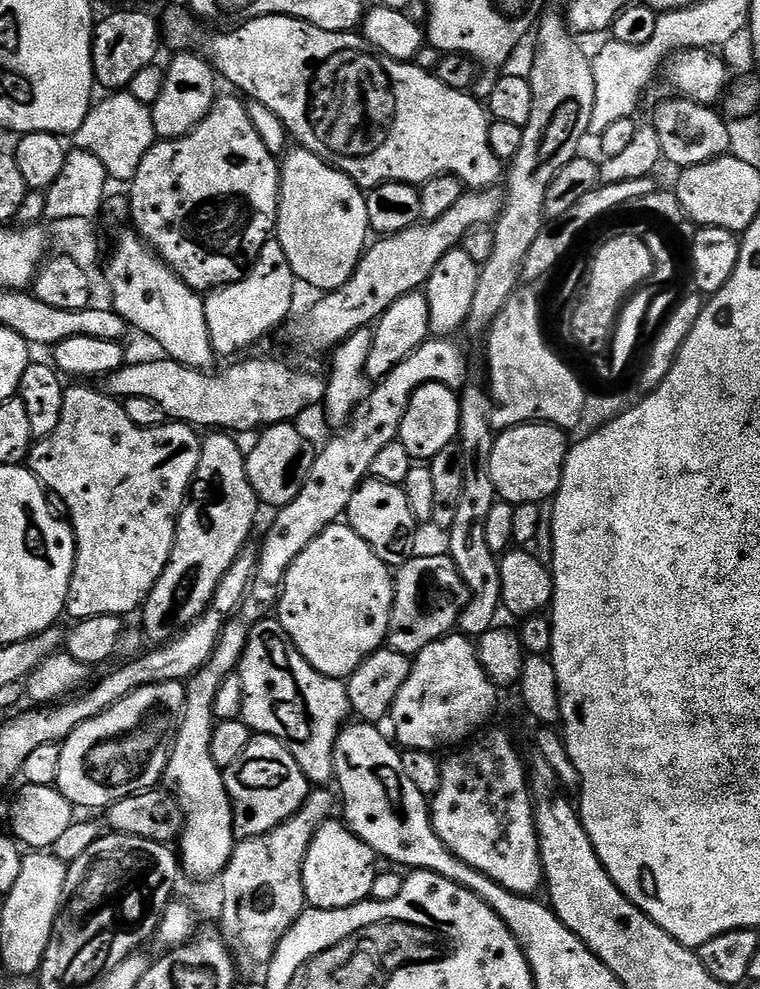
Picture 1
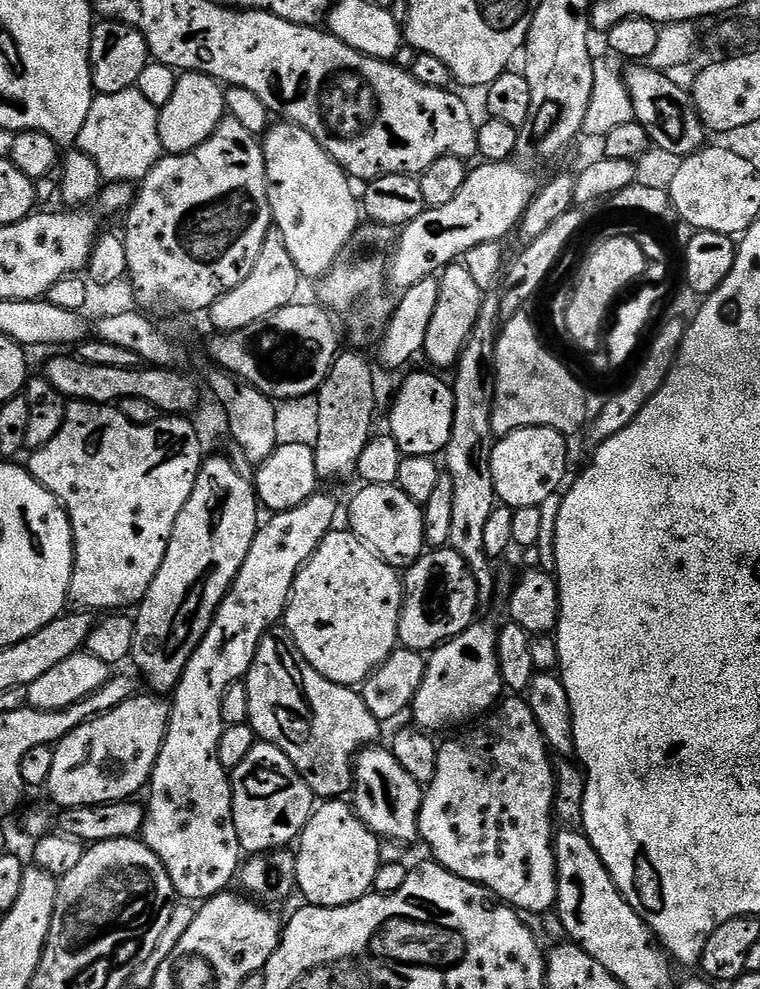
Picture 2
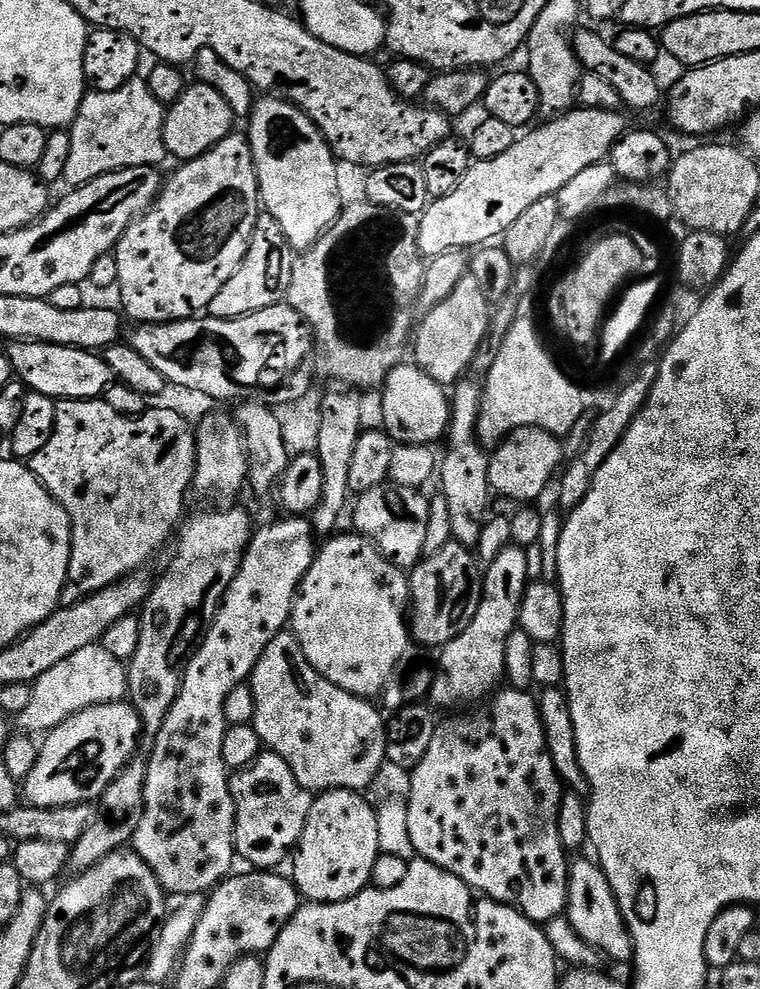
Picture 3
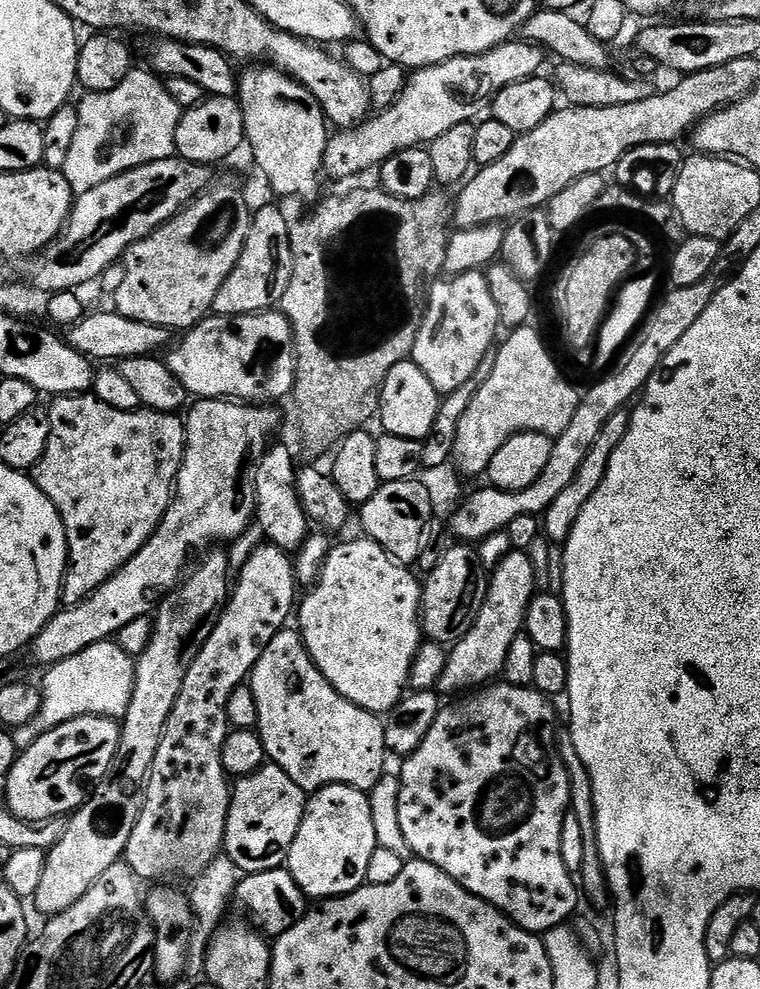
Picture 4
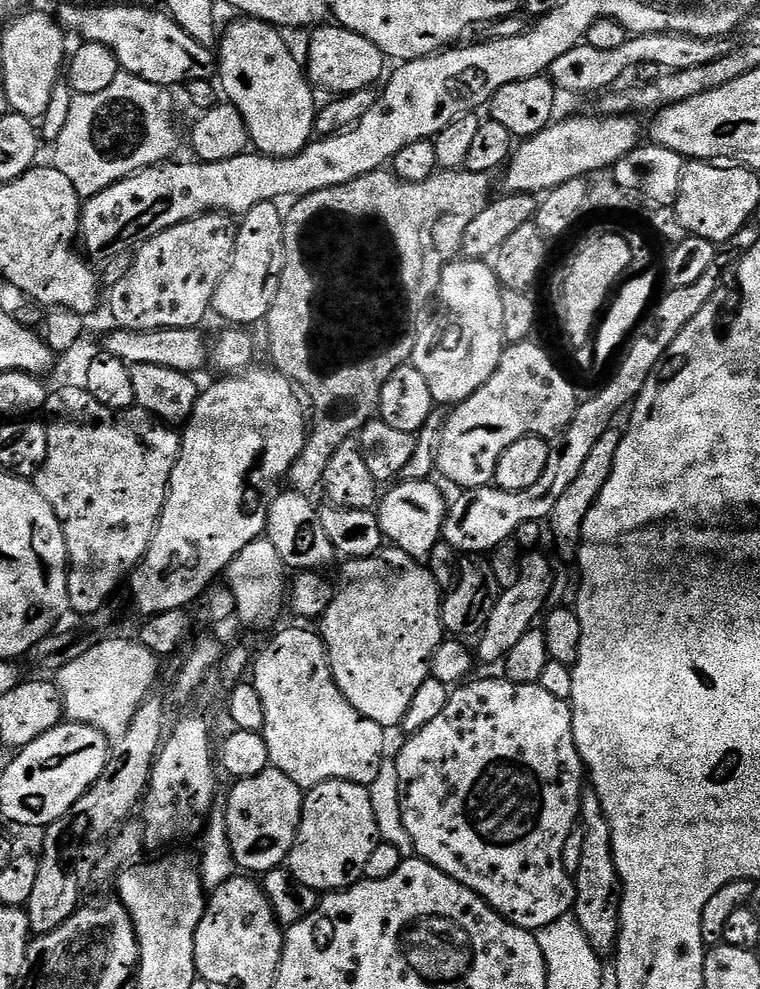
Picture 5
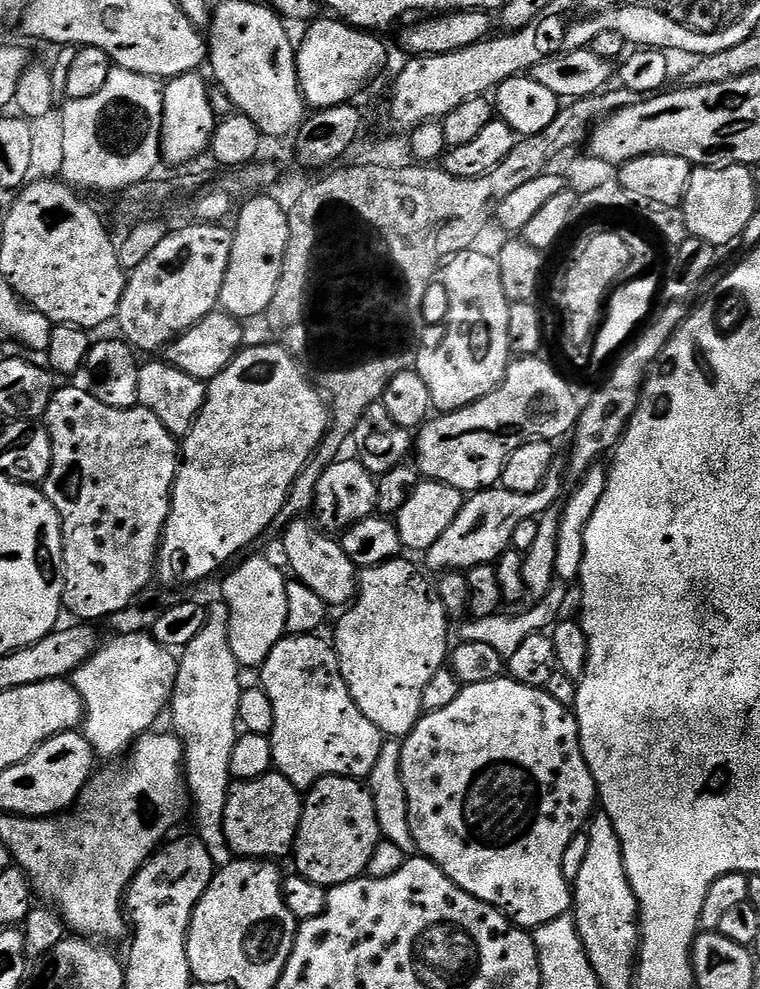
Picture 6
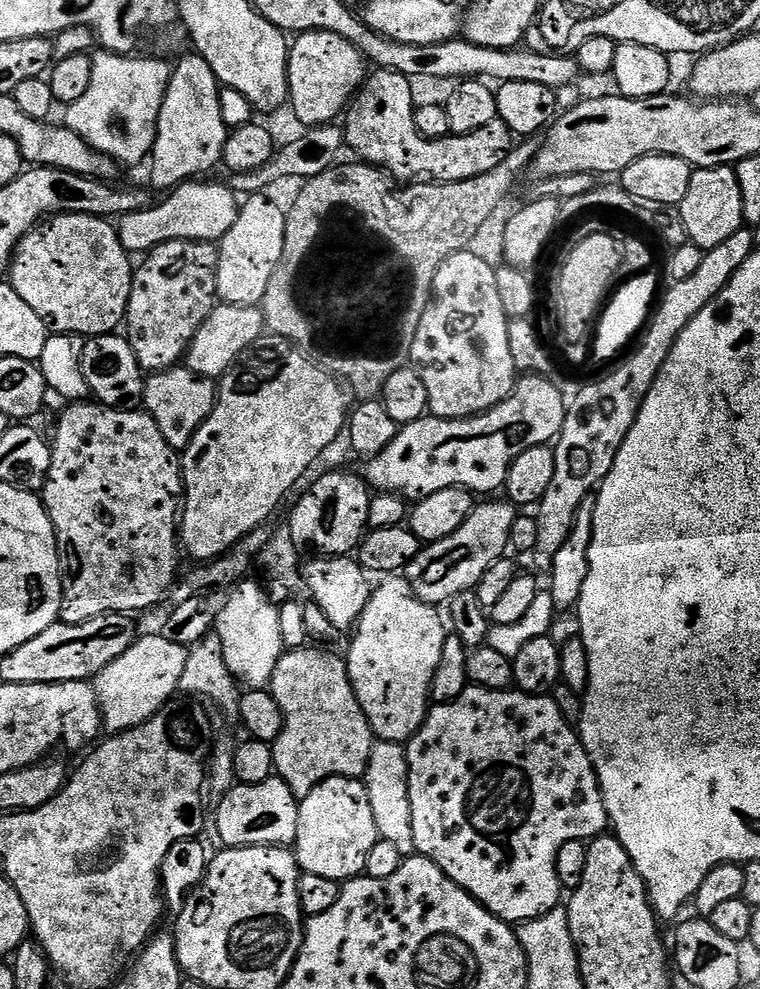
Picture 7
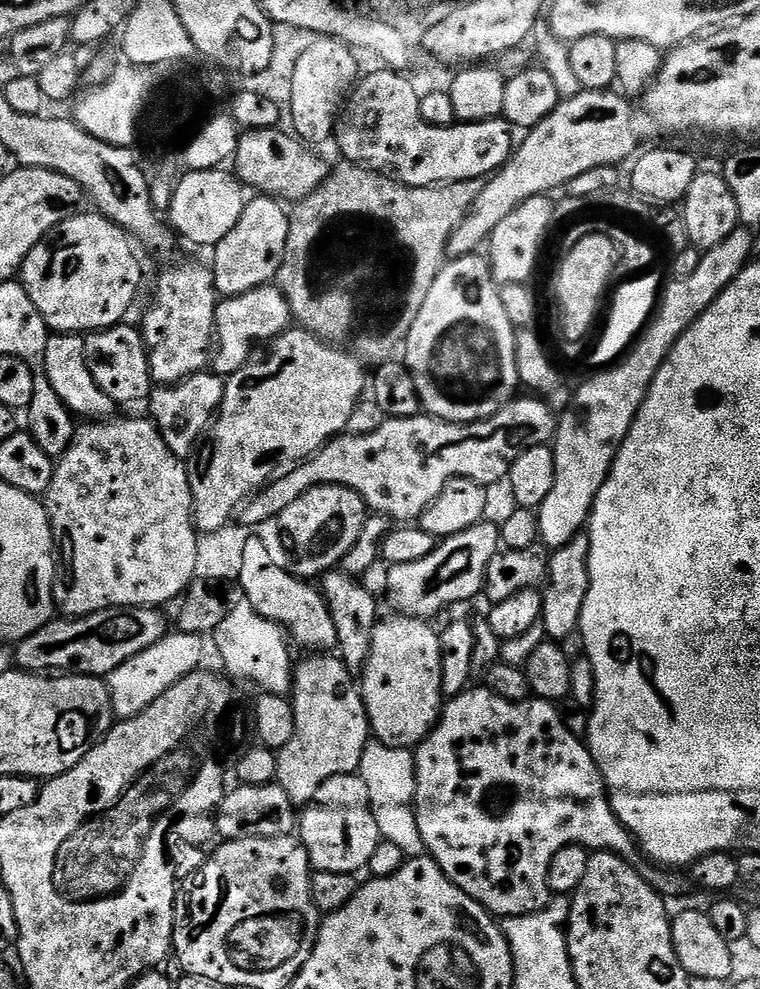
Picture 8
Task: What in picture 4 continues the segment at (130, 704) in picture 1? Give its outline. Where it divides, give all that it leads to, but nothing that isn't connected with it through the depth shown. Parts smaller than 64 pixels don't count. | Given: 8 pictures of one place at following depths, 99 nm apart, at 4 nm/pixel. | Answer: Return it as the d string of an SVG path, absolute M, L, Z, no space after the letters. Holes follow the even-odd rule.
M79 716L68 724L58 726L37 738L29 748L21 751L6 777L8 800L6 807L23 820L49 820L55 816L67 817L76 811L86 799L84 783L87 780L98 782L110 770L114 754L118 750L121 725L110 716Z

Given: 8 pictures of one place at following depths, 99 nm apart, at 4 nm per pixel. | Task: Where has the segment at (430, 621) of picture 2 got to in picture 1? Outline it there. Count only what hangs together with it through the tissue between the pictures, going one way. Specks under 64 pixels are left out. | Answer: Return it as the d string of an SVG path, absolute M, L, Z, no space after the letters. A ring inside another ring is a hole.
M413 556L399 565L394 576L394 602L387 647L409 658L416 657L423 648L449 635L459 625L460 615L466 605L468 587L451 556Z

